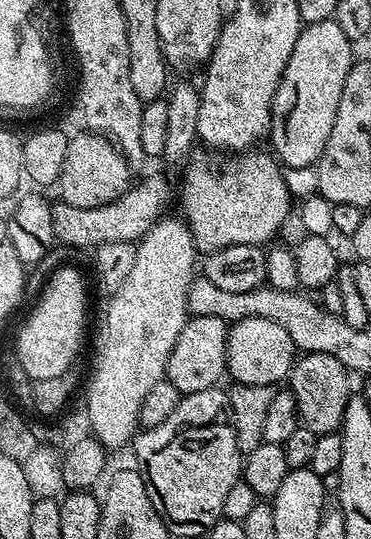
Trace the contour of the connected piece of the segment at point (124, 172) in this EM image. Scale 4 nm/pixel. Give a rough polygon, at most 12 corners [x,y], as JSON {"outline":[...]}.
{"outline":[[102,134],[67,145],[60,202],[95,209],[129,190],[131,166]]}

